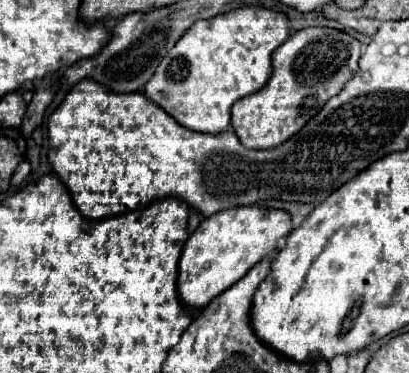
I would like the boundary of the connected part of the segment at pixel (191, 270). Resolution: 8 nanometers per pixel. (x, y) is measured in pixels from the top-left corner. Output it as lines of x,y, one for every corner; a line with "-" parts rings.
226,209
218,217
208,217
188,237
178,263
178,297
186,307
206,307
214,297
240,281
258,261
276,251
280,237
292,231
290,215
278,209

